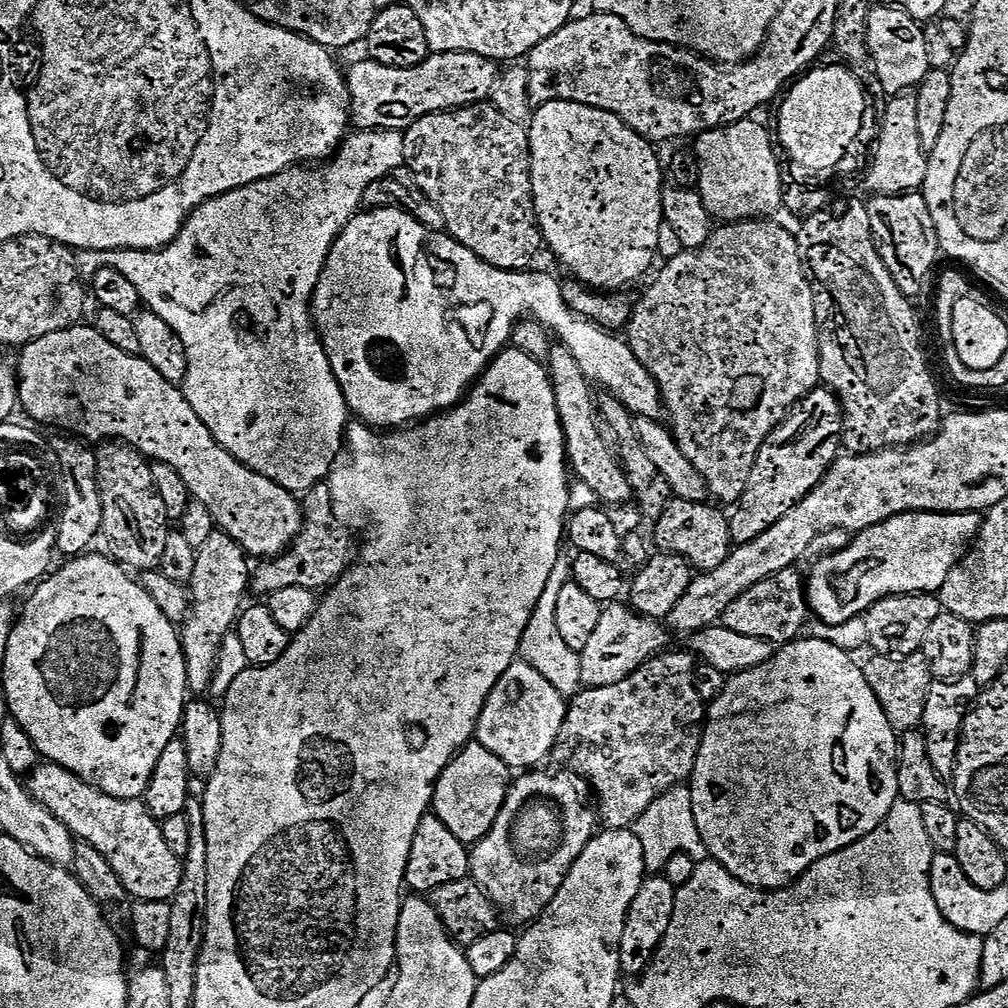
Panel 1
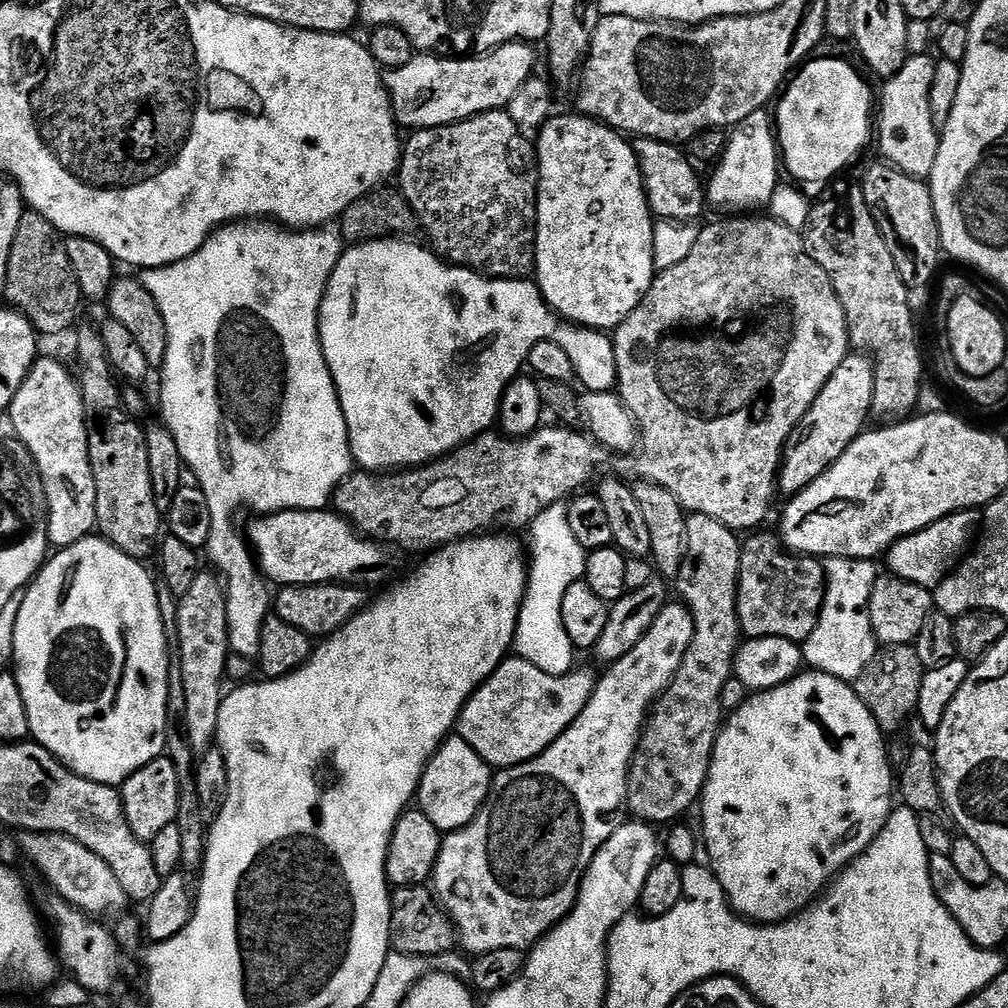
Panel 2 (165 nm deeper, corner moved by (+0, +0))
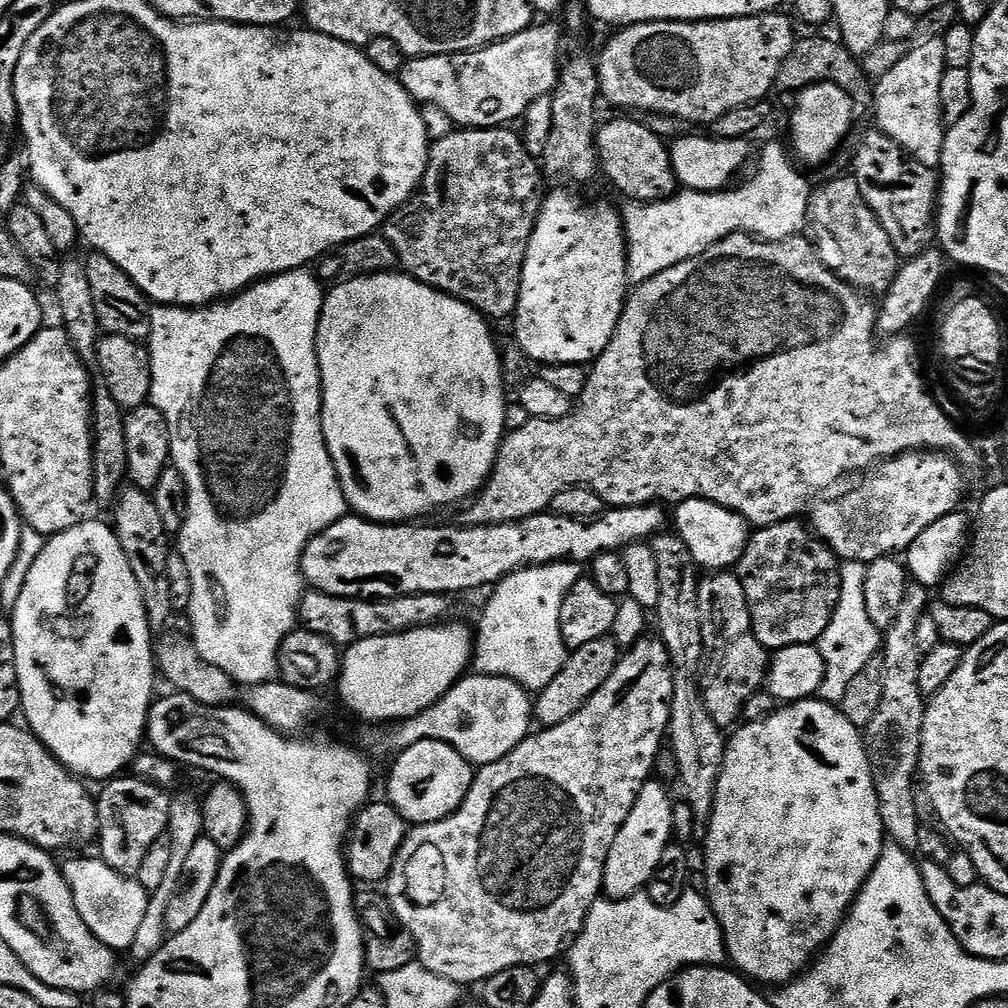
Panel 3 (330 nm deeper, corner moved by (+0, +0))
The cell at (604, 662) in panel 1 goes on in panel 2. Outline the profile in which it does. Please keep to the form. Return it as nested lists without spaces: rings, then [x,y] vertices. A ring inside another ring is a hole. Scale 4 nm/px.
[[[505,658],[464,704],[456,719],[455,735],[462,737],[493,769],[513,768],[542,754],[572,725],[592,697],[596,682],[597,677],[588,672],[573,670],[567,676],[555,676],[538,670],[538,666],[525,660]]]

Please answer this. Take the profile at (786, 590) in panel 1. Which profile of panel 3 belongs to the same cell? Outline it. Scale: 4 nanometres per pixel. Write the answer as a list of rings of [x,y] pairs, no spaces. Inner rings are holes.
[[[793,518],[756,528],[734,568],[746,590],[754,634],[769,650],[816,644],[834,618],[842,594],[840,557],[802,521]]]

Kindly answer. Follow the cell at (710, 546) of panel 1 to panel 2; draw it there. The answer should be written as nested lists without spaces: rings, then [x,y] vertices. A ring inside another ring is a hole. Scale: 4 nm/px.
[[[691,513],[686,519],[686,538],[684,539],[684,561],[680,567],[680,572],[676,575],[674,587],[680,591],[679,599],[690,610],[690,614],[694,618],[694,638],[690,638],[690,650],[686,650],[686,658],[682,658],[682,666],[678,666],[678,670],[674,674],[674,678],[668,683],[668,689],[656,699],[652,705],[651,712],[648,713],[648,719],[644,722],[644,730],[640,734],[640,741],[636,743],[636,753],[632,756],[632,765],[628,768],[628,802],[627,811],[632,812],[637,821],[647,822],[652,826],[661,826],[660,824],[671,825],[673,822],[679,821],[683,812],[688,812],[697,807],[698,801],[704,795],[704,783],[708,777],[710,770],[710,762],[712,761],[712,751],[716,745],[716,739],[720,736],[722,727],[722,709],[719,699],[722,695],[722,686],[725,686],[728,679],[734,676],[732,664],[736,660],[736,649],[742,643],[742,633],[740,631],[740,619],[736,613],[736,584],[740,581],[740,549],[742,540],[737,533],[731,528],[726,527],[722,522],[718,522],[714,518],[706,518],[706,514]]]

